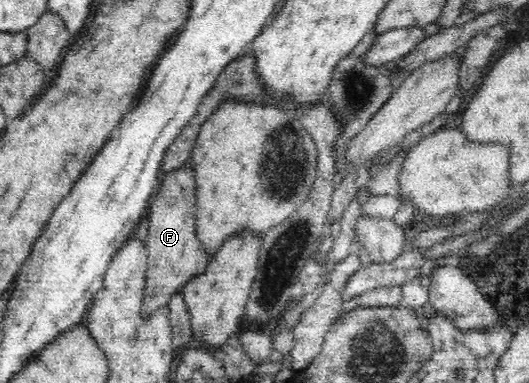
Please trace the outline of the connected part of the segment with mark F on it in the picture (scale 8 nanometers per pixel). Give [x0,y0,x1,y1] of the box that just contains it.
[141,166,209,319]

